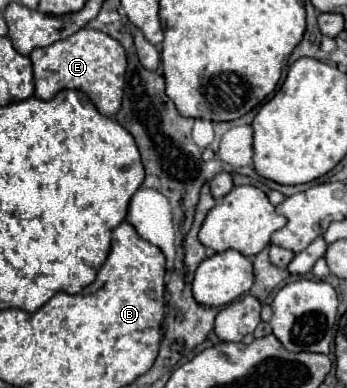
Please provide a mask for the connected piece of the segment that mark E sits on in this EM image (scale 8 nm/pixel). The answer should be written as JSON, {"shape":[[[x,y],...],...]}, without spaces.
{"shape":[[[81,28],[79,32],[75,32],[65,40],[59,40],[45,48],[35,48],[29,54],[29,58],[33,62],[37,98],[51,100],[59,90],[75,88],[85,92],[101,114],[115,116],[119,112],[121,98],[123,98],[127,58],[125,58],[123,46],[109,34],[93,28]]]}

